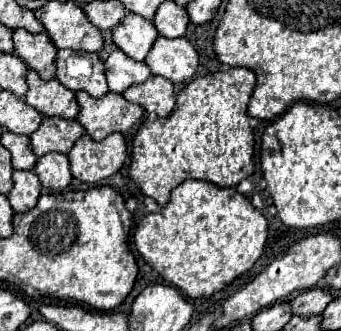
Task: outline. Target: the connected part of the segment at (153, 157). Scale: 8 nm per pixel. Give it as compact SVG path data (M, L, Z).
M229 68L225 72L193 78L177 94L173 114L169 114L167 118L157 118L155 122L151 120L143 122L141 128L135 132L131 164L129 164L129 176L141 188L141 192L153 198L159 206L165 206L169 202L171 190L189 178L205 180L221 188L233 188L243 178L251 176L255 170L253 166L255 140L253 140L253 130L247 124L249 120L247 102L251 98L255 84L257 84L257 78L249 68Z

